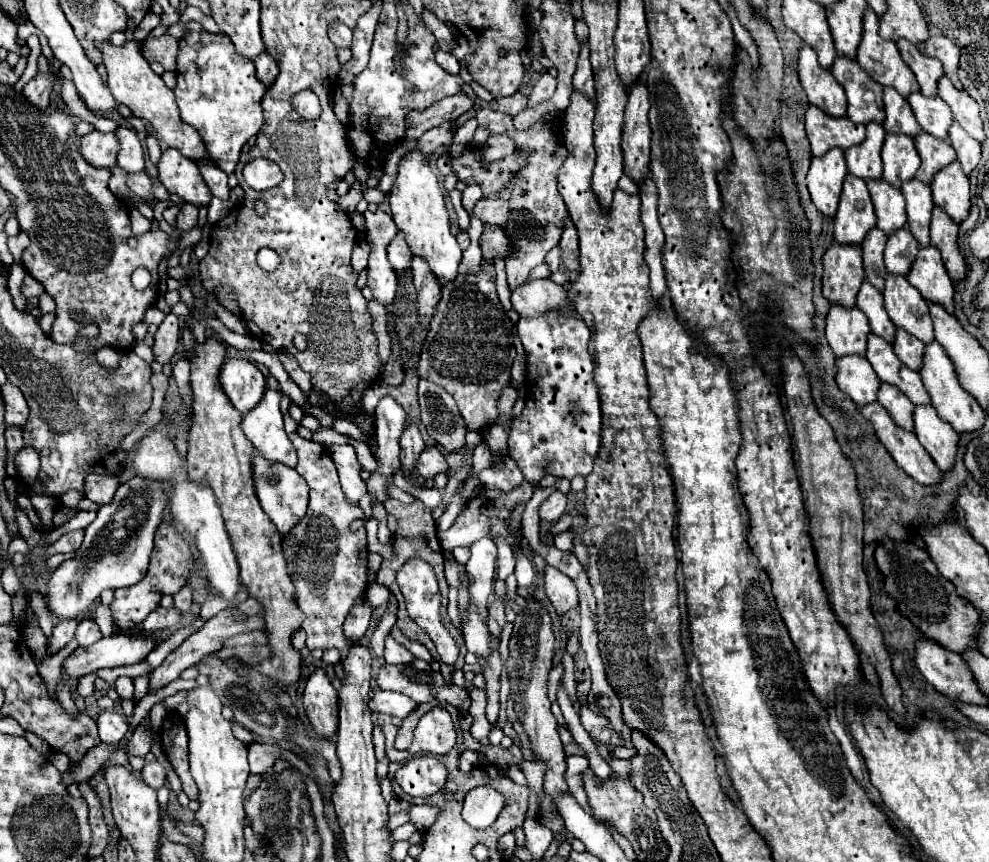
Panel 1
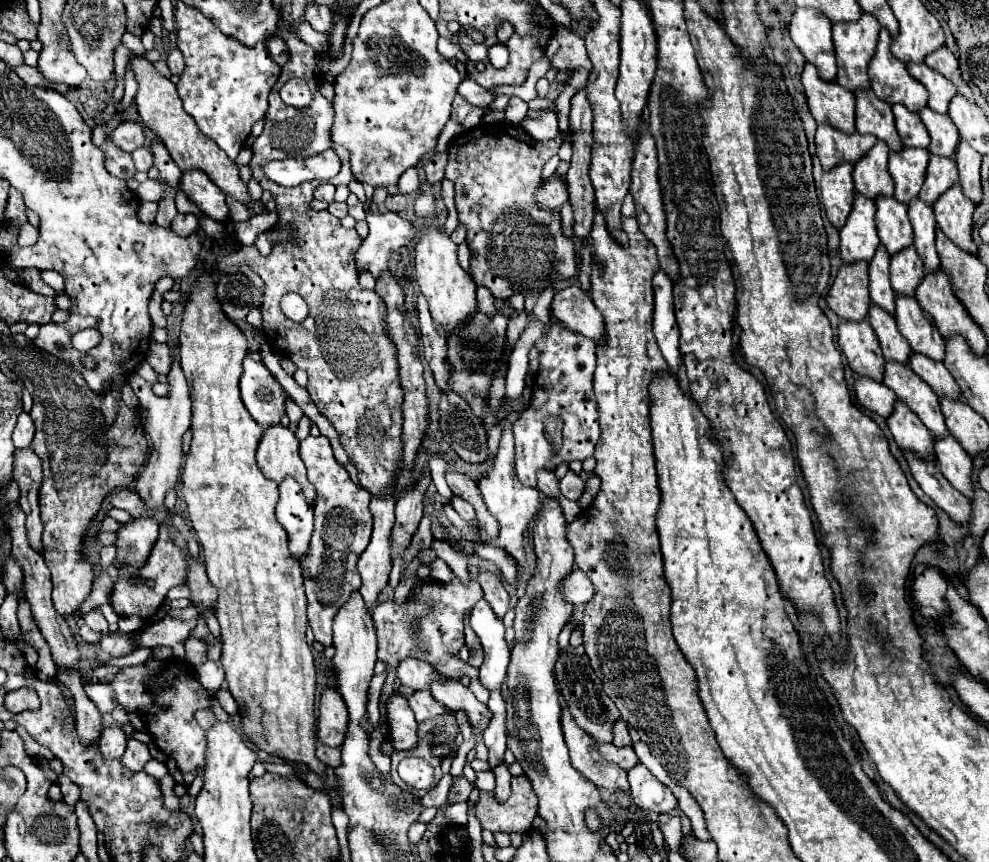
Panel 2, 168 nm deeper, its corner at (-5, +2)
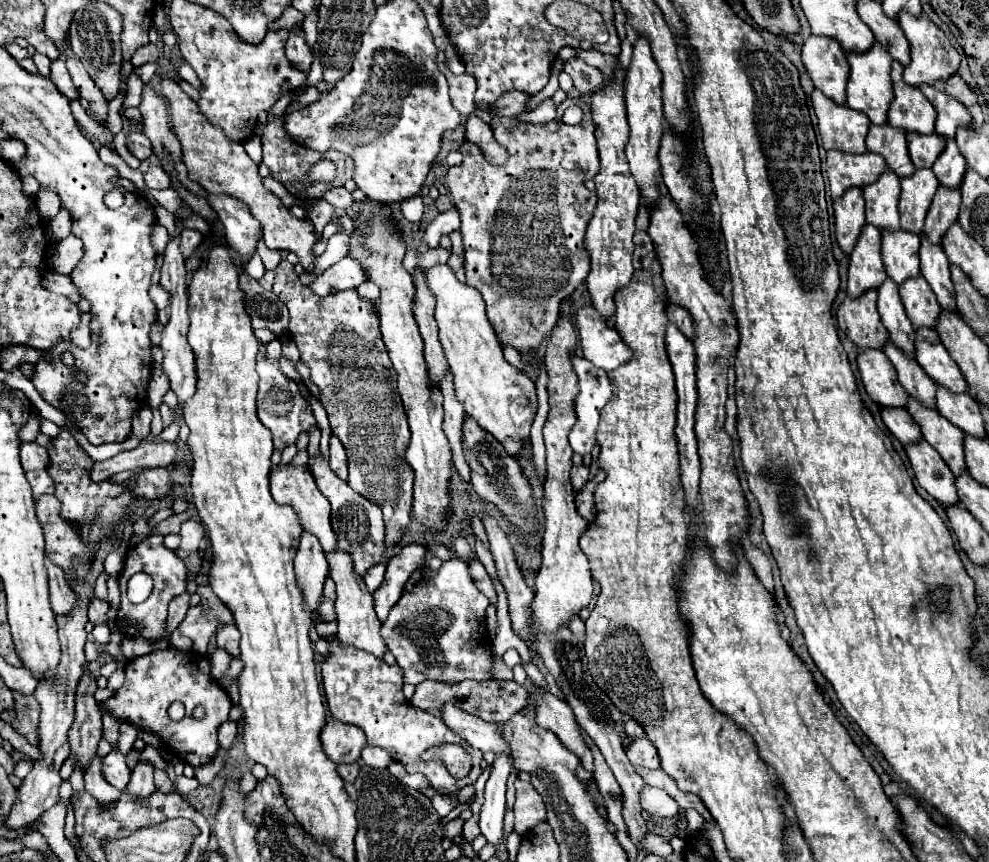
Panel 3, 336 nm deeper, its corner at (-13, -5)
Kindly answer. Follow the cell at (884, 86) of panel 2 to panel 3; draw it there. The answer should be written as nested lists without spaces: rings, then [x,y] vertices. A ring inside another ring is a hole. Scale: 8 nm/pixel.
[[[897,60],[891,66],[891,80],[893,80],[895,98],[889,106],[887,122],[891,126],[907,130],[907,132],[931,134],[937,112],[935,112],[933,104],[929,104],[929,100],[925,100],[925,96],[919,88],[909,88],[909,84],[905,84],[903,66],[897,64]]]

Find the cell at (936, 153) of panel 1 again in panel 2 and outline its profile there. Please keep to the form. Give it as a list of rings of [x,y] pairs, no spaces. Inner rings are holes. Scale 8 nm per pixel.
[[[931,157],[927,167],[927,177],[919,199],[927,205],[933,205],[951,185],[957,183],[957,165],[953,159],[945,157]]]

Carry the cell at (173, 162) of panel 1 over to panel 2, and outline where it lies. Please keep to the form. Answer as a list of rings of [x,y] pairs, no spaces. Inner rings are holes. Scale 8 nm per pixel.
[[[183,173],[179,189],[187,193],[187,197],[213,221],[225,223],[229,219],[229,207],[225,203],[225,193],[213,185],[213,181],[205,173]]]

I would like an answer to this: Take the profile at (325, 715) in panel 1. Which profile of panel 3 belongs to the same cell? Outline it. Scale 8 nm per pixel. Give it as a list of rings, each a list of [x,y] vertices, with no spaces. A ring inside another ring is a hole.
[[[329,720],[321,730],[323,750],[335,764],[357,762],[363,750],[363,740],[365,734],[361,728],[341,720]]]

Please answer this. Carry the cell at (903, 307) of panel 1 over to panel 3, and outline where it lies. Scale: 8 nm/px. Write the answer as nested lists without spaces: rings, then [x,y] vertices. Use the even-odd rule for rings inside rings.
[[[933,328],[915,330],[915,360],[933,378],[933,382],[949,388],[951,392],[967,392],[967,382],[949,356]]]

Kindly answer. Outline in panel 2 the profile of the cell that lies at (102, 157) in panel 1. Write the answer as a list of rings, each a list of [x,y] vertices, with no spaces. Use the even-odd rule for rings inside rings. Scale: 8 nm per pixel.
[[[123,121],[119,123],[119,127],[111,133],[111,139],[127,153],[135,151],[137,147],[143,147],[145,145],[145,133],[143,133],[143,127],[137,125],[137,123],[131,123],[131,121]]]

